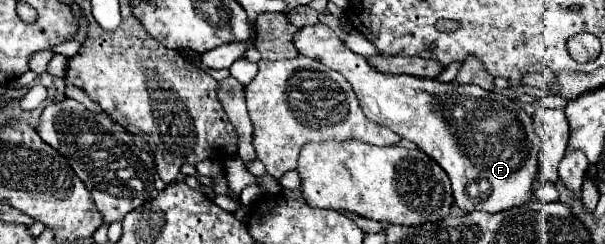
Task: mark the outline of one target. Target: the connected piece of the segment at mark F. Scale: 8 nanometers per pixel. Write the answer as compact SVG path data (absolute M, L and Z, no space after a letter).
M315 23L299 29L295 35L295 47L301 55L319 59L327 67L341 73L351 83L365 117L369 117L379 125L389 127L403 139L413 141L421 151L425 151L431 159L435 159L449 175L453 183L453 199L463 211L501 213L511 207L527 203L535 195L533 189L537 179L539 137L533 129L533 119L519 107L519 103L507 99L505 95L485 91L477 85L461 85L455 81L443 83L437 79L423 79L413 75L381 73L373 69L365 57L353 53L325 23Z

